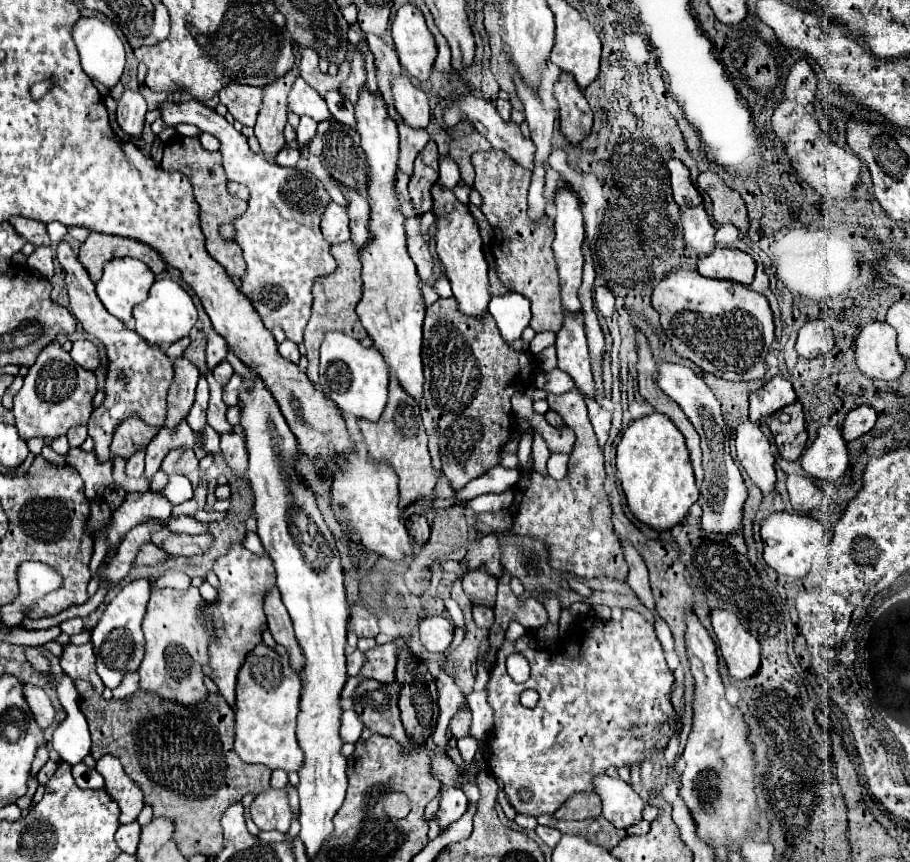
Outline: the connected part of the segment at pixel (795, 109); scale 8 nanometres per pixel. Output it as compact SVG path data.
M806 59L796 61L788 73L786 91L784 91L786 97L772 115L772 129L776 137L784 143L796 173L808 185L812 185L822 197L826 199L852 197L852 187L856 185L858 173L860 173L860 159L854 155L854 151L838 147L830 139L826 139L826 133L820 129L818 117L814 111L816 89L818 89L818 79L812 67L808 65L808 61Z

